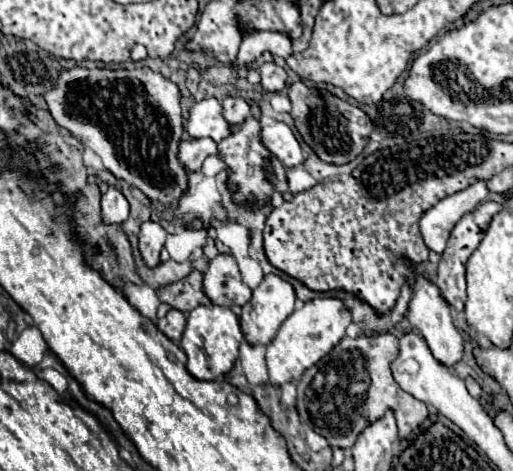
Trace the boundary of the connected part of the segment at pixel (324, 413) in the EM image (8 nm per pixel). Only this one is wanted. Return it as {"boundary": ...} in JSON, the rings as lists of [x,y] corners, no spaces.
{"boundary":[[[391,333],[355,339],[345,337],[329,355],[325,355],[325,359],[309,367],[297,383],[297,411],[301,421],[323,435],[329,447],[351,449],[357,443],[359,433],[391,409],[397,419],[399,439],[407,439],[411,431],[425,423],[427,407],[393,381],[391,363],[397,355],[399,339]]]}

